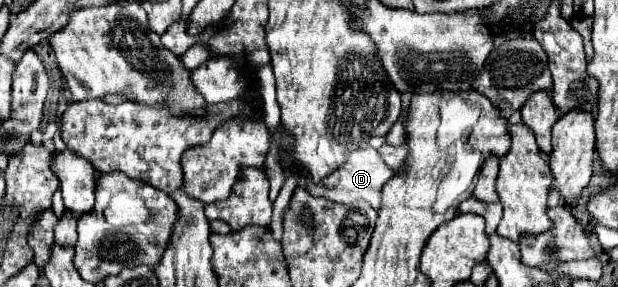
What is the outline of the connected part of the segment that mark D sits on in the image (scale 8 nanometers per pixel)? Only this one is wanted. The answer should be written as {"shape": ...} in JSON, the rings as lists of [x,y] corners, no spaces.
{"shape":[[[364,146],[360,150],[354,150],[348,154],[346,162],[328,178],[324,178],[322,182],[314,184],[310,178],[306,180],[306,188],[312,196],[322,196],[328,198],[332,202],[340,202],[340,204],[350,204],[354,200],[366,200],[374,210],[380,210],[380,192],[382,186],[394,176],[394,170],[384,166],[384,160],[380,158],[380,152],[374,150],[372,146]]]}

